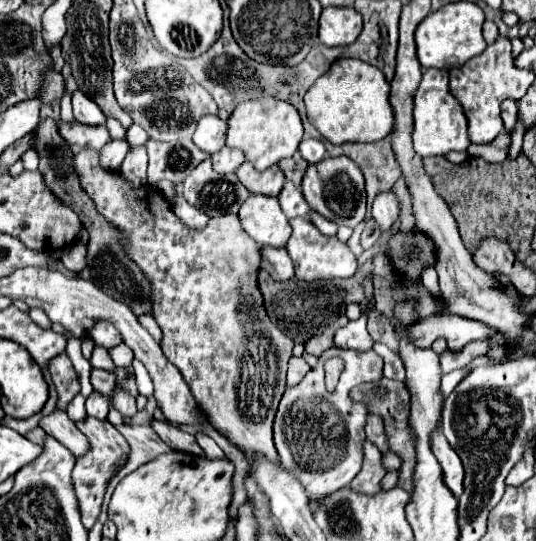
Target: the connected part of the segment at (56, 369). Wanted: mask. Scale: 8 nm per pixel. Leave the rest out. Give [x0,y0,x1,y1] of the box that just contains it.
[49,353,79,409]

